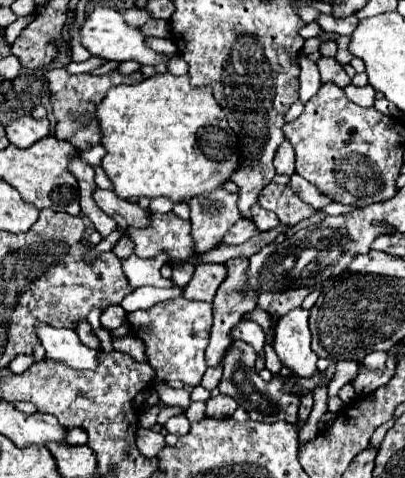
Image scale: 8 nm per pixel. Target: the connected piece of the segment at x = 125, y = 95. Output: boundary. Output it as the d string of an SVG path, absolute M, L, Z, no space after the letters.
M157 73L153 77L145 77L143 81L139 81L135 85L117 85L117 87L111 87L109 93L105 95L105 99L97 105L97 121L99 121L99 129L101 129L101 145L107 151L107 155L101 159L101 169L105 171L105 175L109 177L109 181L113 183L113 193L117 197L121 197L121 199L169 197L173 203L177 203L177 201L189 201L193 195L201 195L205 191L213 191L213 189L221 187L229 179L229 175L237 169L237 159L239 159L237 157L237 135L227 125L225 113L215 103L213 93L209 91L209 87L193 87L189 83L189 75L175 77L171 73Z

